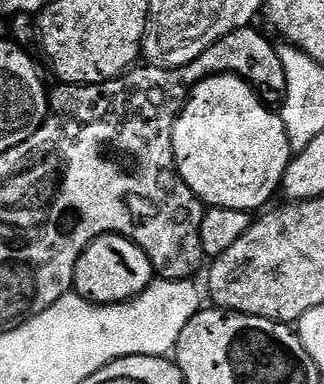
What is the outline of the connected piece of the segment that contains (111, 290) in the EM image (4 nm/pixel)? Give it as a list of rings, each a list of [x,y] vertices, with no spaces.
[[[107,233],[98,237],[77,259],[75,264],[74,292],[97,305],[117,305],[120,301],[131,301],[138,293],[150,287],[153,266],[147,252],[129,239]]]

